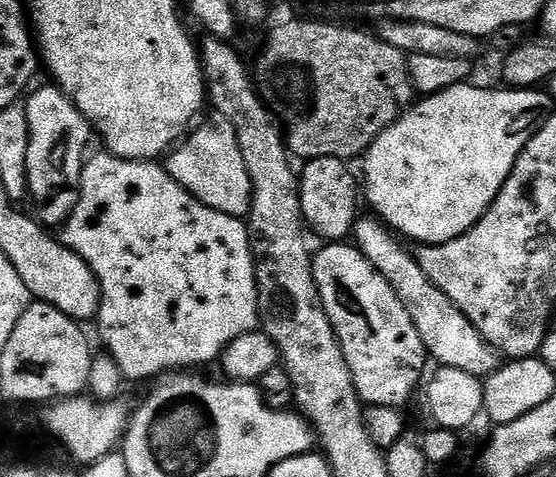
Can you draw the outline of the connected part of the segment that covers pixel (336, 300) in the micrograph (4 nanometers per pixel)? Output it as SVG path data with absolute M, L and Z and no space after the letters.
M330 242L313 253L314 277L320 290L320 298L326 307L328 318L342 344L342 353L352 370L354 385L363 405L392 406L402 408L410 400L414 387L422 380L422 371L428 365L426 347L420 342L420 334L416 334L416 326L400 298L396 298L396 290L380 273L364 258L364 254L356 246L346 242Z

